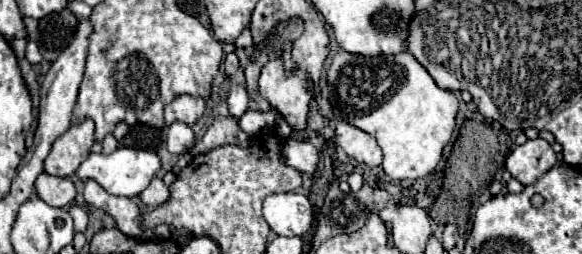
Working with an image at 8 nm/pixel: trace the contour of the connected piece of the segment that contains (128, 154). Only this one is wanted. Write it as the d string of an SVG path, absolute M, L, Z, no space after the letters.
M117 148L113 154L91 154L77 170L77 176L81 180L93 178L97 180L109 194L113 196L125 196L125 198L135 198L139 196L151 182L151 178L157 176L161 170L161 160L155 152L141 150L141 148Z

